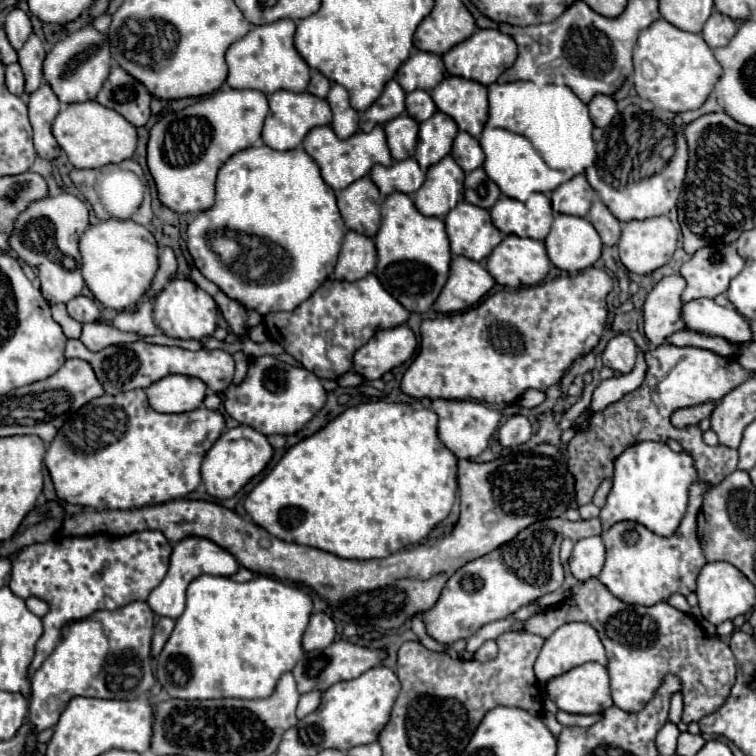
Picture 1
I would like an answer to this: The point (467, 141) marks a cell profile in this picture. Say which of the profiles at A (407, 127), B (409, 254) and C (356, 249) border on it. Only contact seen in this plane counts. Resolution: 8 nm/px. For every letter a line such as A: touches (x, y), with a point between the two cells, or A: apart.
A: apart
B: apart
C: apart

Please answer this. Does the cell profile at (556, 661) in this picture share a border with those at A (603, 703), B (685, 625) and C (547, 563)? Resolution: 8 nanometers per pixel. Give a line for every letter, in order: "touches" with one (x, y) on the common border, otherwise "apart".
A: touches (572, 668)
B: touches (594, 630)
C: apart

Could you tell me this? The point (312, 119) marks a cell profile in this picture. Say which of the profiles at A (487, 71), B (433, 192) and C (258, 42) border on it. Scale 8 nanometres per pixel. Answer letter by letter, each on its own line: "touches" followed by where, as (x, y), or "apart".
A: apart
B: apart
C: touches (287, 90)

